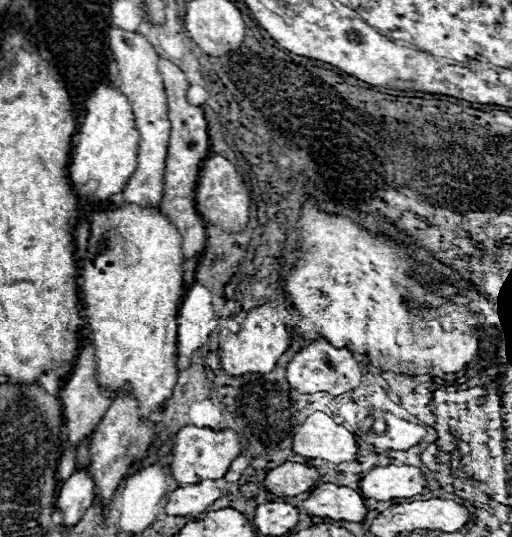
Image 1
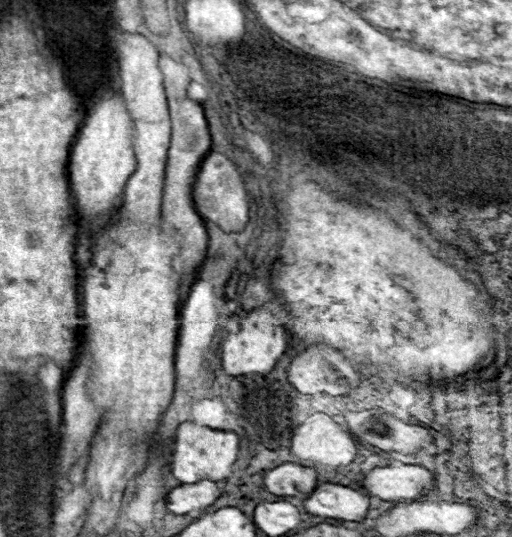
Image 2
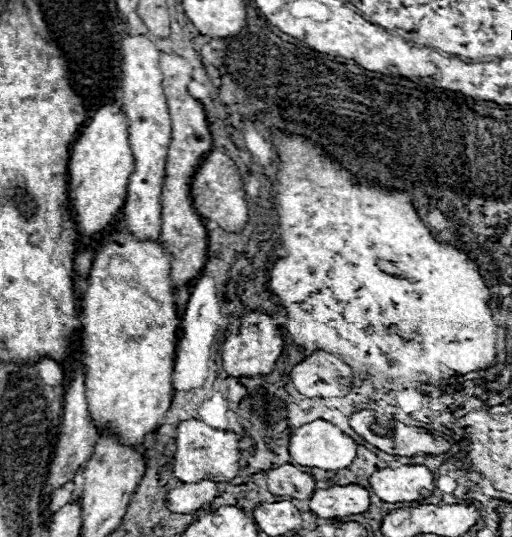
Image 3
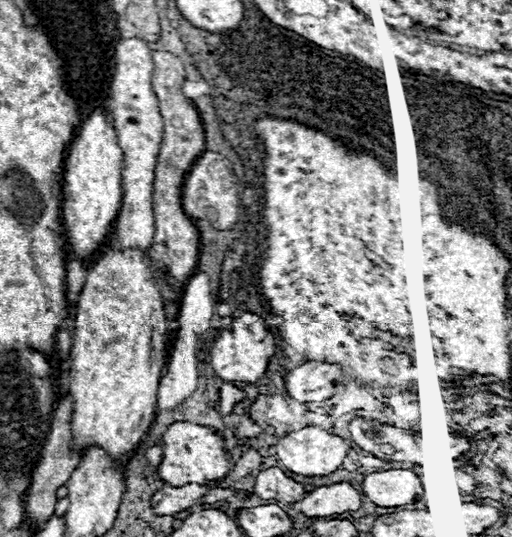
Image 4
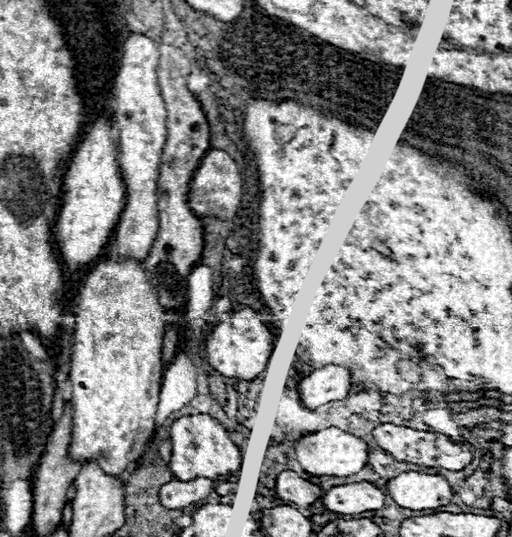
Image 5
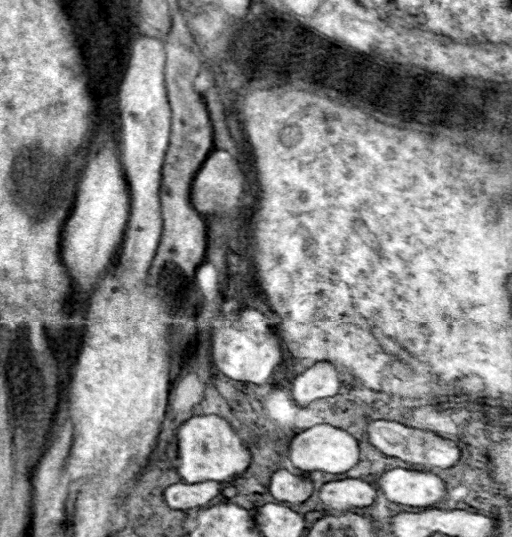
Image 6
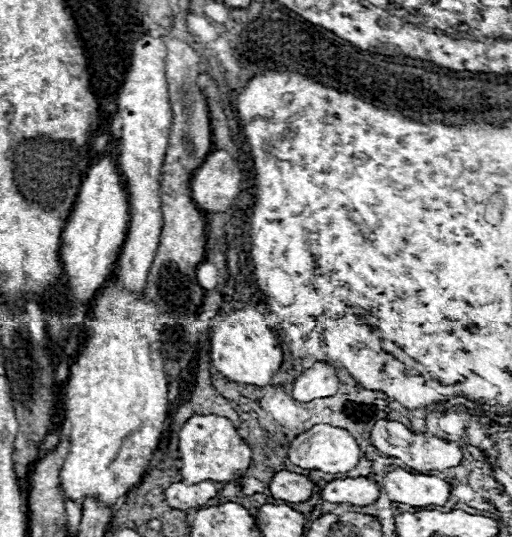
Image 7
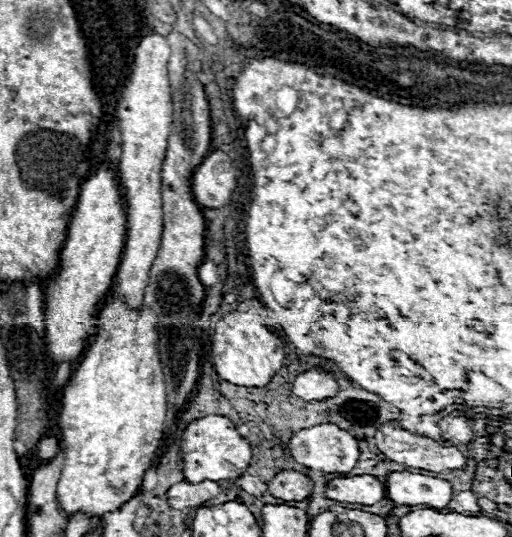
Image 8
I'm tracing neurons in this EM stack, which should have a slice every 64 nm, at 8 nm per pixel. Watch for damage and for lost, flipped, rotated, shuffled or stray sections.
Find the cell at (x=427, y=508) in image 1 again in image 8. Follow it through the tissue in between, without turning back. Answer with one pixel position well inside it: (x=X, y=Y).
(x=471, y=532)

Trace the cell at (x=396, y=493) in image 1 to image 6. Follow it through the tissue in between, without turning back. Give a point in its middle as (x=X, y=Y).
(x=414, y=489)

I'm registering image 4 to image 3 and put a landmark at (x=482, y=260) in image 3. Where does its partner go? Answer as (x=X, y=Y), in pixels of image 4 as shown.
(x=492, y=258)

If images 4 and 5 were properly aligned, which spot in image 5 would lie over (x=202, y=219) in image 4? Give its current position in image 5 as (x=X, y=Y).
(x=208, y=216)

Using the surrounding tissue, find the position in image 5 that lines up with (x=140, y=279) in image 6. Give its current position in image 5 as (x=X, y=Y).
(x=132, y=276)

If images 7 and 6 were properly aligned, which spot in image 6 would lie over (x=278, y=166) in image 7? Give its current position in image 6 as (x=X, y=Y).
(x=278, y=166)

